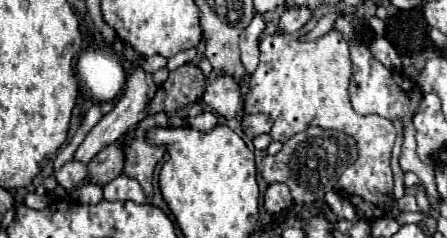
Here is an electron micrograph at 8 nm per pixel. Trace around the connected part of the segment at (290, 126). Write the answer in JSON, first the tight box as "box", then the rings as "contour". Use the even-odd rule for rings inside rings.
{"box":[203,30,395,220],"contour":[[[337,30],[327,32],[317,40],[301,42],[295,36],[265,36],[259,44],[261,58],[257,70],[249,78],[249,90],[243,94],[239,84],[231,76],[219,76],[213,82],[207,82],[203,102],[211,112],[226,119],[236,117],[242,103],[247,114],[269,114],[273,118],[273,128],[269,136],[279,142],[287,142],[297,132],[307,130],[309,126],[341,130],[357,140],[361,150],[359,160],[349,166],[337,180],[335,190],[345,196],[361,214],[363,220],[377,220],[385,216],[385,204],[393,200],[393,174],[391,174],[391,148],[395,142],[395,128],[391,120],[381,118],[379,114],[357,114],[349,102],[347,86],[351,78],[351,58],[349,44]],[[217,86],[219,86],[219,108],[217,108]]]}

